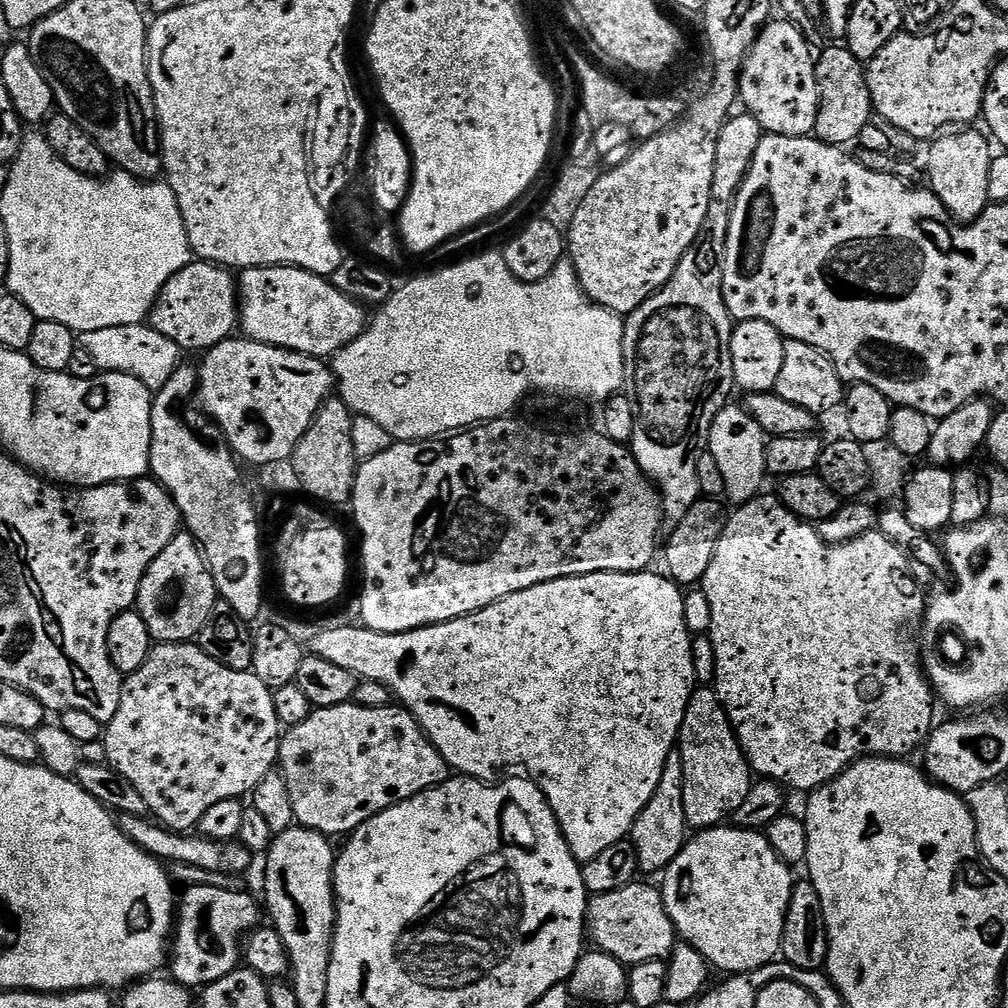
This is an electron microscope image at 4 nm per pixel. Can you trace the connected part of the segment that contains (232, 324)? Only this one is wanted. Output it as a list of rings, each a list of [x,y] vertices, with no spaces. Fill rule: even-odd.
[[[193,259],[162,286],[160,297],[152,307],[150,327],[158,330],[158,334],[166,334],[185,353],[203,354],[229,339],[237,331],[239,318],[237,277],[219,264]]]

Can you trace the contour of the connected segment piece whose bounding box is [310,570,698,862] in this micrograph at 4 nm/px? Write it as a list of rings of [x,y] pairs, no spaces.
[[[652,571],[595,572],[585,576],[558,578],[545,584],[530,586],[530,590],[518,590],[518,594],[510,594],[469,616],[398,634],[370,630],[355,623],[344,624],[341,628],[328,628],[325,632],[318,633],[312,640],[312,648],[310,644],[310,652],[318,658],[326,658],[326,662],[334,662],[337,666],[350,670],[350,674],[360,680],[382,682],[382,686],[389,688],[393,697],[419,722],[438,754],[442,754],[442,758],[448,763],[449,769],[455,770],[459,775],[488,782],[495,777],[492,775],[499,768],[525,768],[528,771],[525,773],[550,802],[573,858],[587,862],[598,858],[602,850],[607,850],[620,840],[629,839],[638,814],[646,810],[646,802],[654,798],[654,790],[658,790],[658,782],[662,782],[666,758],[670,758],[670,754],[677,747],[687,706],[692,693],[698,687],[692,657],[694,636],[693,633],[688,633],[688,620],[684,617],[684,596],[680,593],[683,592],[681,585],[667,575],[659,576]]]

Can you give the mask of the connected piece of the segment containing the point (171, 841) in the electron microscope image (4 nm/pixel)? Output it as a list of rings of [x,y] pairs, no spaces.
[[[119,813],[118,823],[120,829],[146,854],[154,859],[172,864],[189,864],[192,868],[201,868],[204,872],[229,872],[236,876],[251,866],[254,860],[253,853],[248,852],[239,842],[220,844],[217,840],[208,840],[199,834],[185,834],[173,832],[171,828],[165,828],[159,823],[153,822],[148,816],[135,816],[134,814]]]

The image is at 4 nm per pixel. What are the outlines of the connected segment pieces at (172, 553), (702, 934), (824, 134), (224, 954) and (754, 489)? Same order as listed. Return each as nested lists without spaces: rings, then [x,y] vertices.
[[[181,530],[146,570],[136,595],[135,607],[146,622],[153,641],[183,644],[199,637],[217,599],[216,583],[200,545],[191,532]]]
[[[735,826],[712,827],[707,831],[697,831],[663,873],[664,905],[677,937],[694,946],[713,969],[721,968],[724,974],[753,972],[765,968],[781,955],[780,943],[794,883],[792,872],[793,869],[774,854],[763,831]]]
[[[832,46],[816,56],[818,78],[818,118],[815,139],[824,144],[837,146],[855,145],[862,134],[862,126],[873,123],[872,95],[868,89],[868,74],[865,65],[846,46]]]
[[[196,884],[184,893],[181,891],[174,921],[174,935],[170,940],[171,979],[177,980],[184,988],[203,990],[207,984],[218,982],[218,978],[226,978],[226,974],[241,967],[242,941],[262,924],[262,904],[257,897],[256,900],[248,892],[235,892],[232,888],[219,888],[216,884]]]
[[[735,402],[724,405],[724,409],[716,415],[710,426],[707,452],[712,455],[714,462],[718,462],[718,470],[722,470],[724,496],[733,500],[733,505],[749,504],[753,498],[761,495],[760,488],[766,481],[766,437],[762,426],[754,422],[747,407],[740,408]]]

